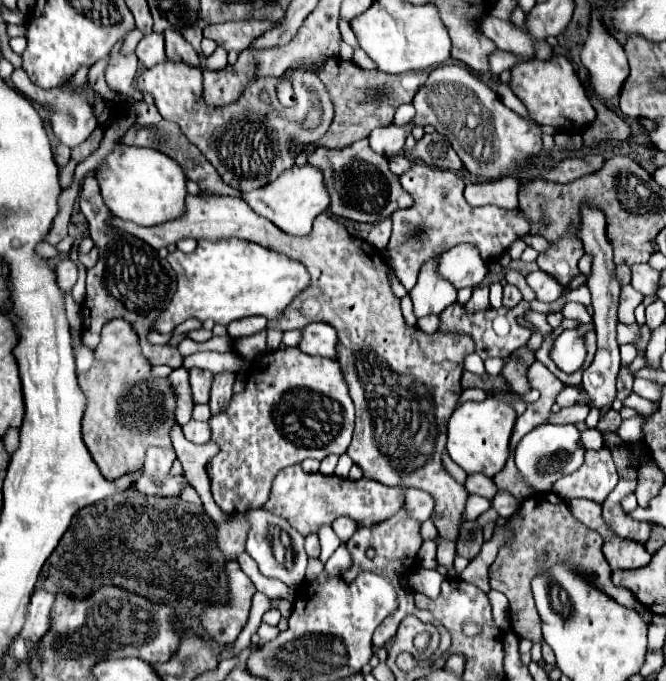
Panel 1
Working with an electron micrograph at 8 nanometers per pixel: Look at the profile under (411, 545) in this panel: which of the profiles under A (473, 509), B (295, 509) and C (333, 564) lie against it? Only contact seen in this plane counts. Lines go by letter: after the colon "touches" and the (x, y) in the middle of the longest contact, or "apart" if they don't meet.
A: apart
B: touches (381, 520)
C: touches (350, 559)

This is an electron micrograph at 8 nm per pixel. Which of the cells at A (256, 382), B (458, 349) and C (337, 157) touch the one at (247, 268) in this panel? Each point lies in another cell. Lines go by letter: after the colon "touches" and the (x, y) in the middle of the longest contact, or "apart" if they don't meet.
A: apart
B: touches (276, 252)
C: apart

